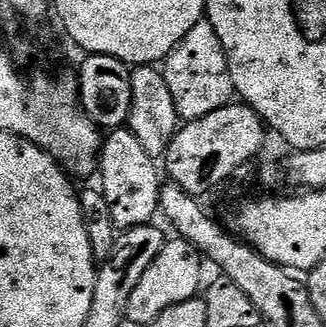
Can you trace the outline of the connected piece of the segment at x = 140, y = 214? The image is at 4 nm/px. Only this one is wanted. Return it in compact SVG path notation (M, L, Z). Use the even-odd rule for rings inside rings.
M129 129L111 130L103 138L97 174L102 175L100 190L107 199L115 228L145 227L155 222L154 214L159 214L162 202L164 179L159 164L140 146L140 141Z

